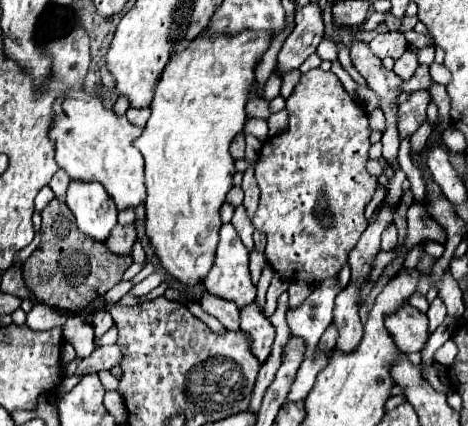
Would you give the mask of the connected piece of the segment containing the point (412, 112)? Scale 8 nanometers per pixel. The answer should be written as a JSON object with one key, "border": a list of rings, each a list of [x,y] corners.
{"border":[[[414,91],[406,103],[398,107],[398,129],[400,137],[412,135],[418,131],[422,123],[426,123],[426,109],[430,105],[430,93],[428,91]]]}

